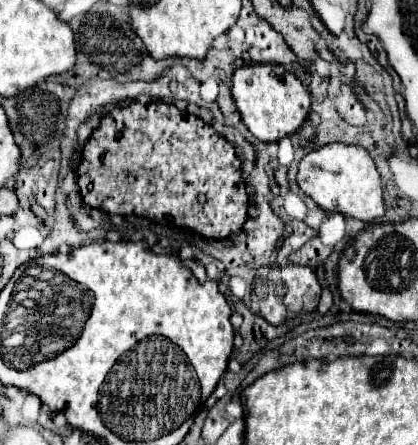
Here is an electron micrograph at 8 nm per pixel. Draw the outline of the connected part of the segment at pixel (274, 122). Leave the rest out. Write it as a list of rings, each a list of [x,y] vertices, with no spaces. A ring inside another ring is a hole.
[[[247,65],[235,71],[231,93],[247,129],[265,143],[295,135],[311,111],[311,93],[281,65]]]

